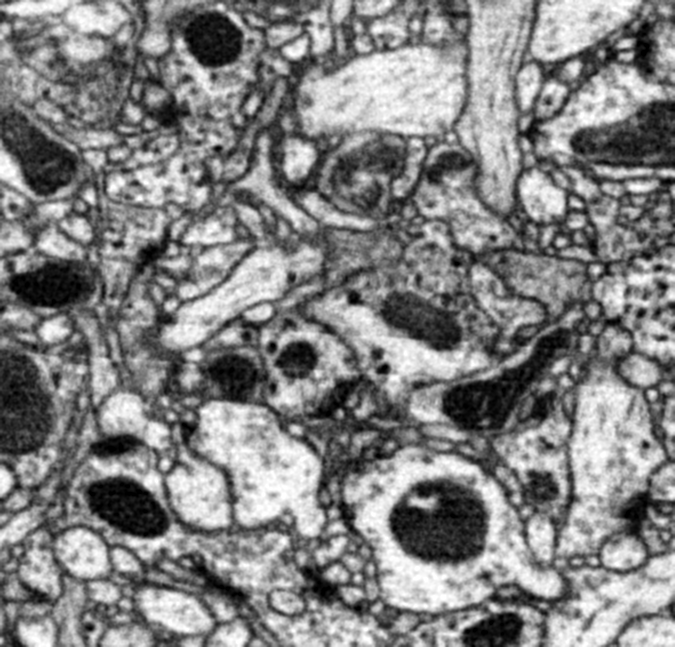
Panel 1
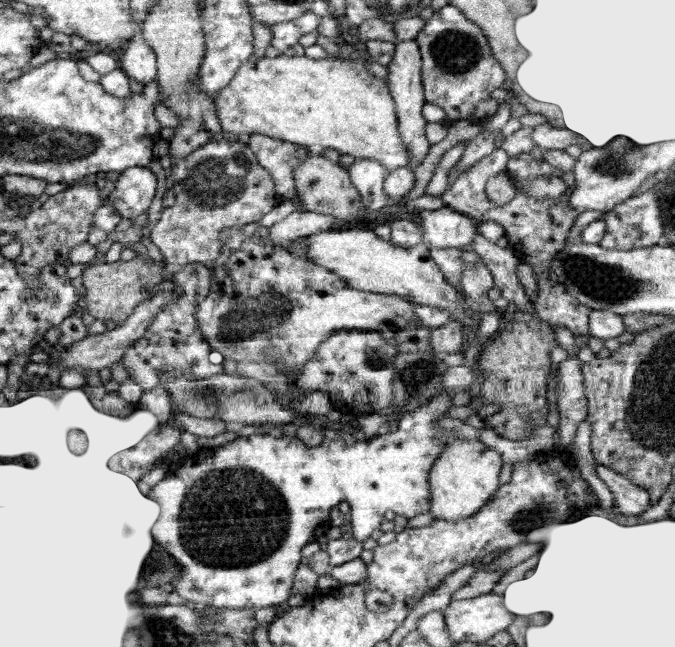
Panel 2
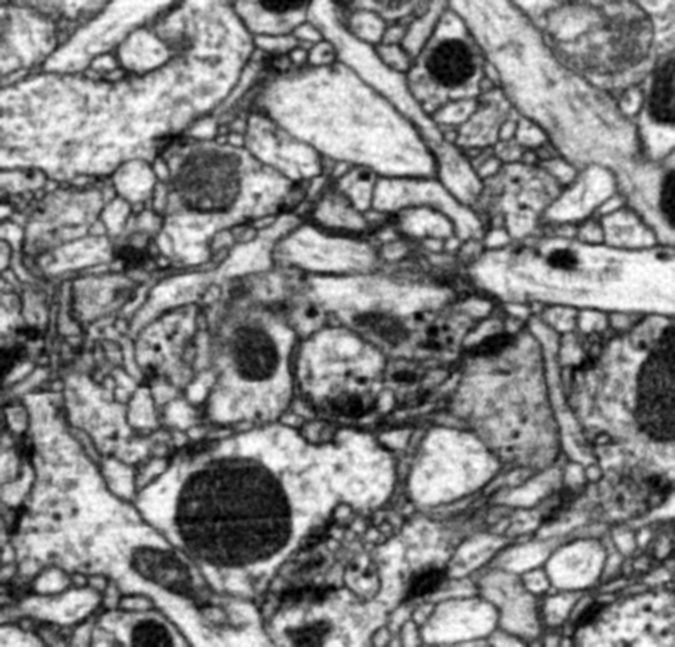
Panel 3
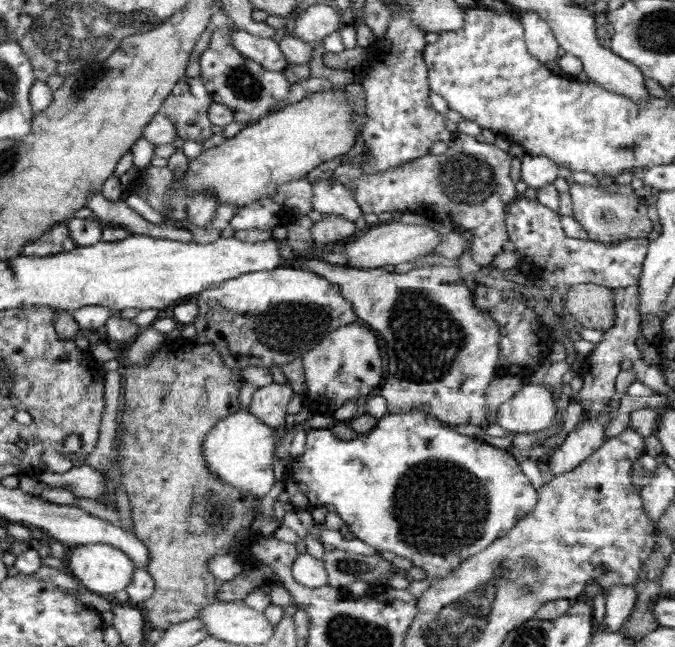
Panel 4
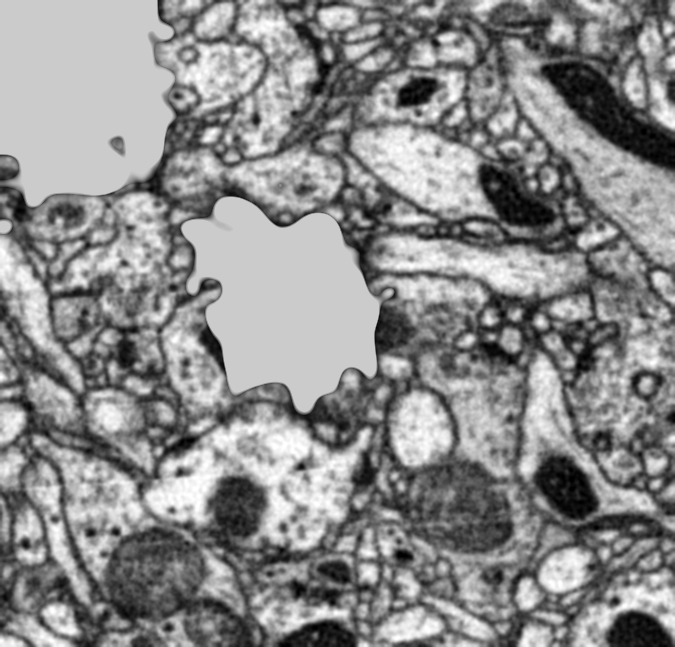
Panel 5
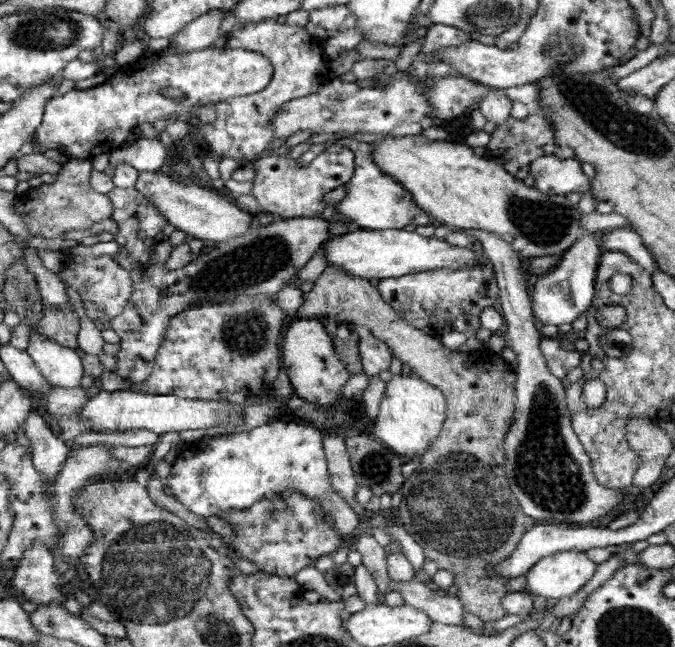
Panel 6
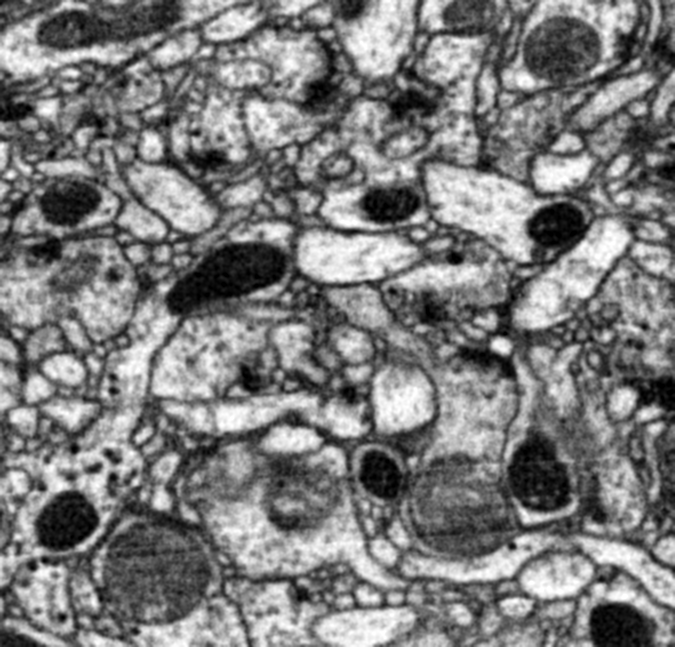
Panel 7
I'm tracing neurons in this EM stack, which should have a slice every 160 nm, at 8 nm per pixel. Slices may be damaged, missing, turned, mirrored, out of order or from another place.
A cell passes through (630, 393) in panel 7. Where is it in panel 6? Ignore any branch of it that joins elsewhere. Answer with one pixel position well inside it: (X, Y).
(651, 443)

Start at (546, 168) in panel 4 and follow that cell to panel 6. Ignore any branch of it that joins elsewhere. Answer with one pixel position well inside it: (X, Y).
(147, 155)

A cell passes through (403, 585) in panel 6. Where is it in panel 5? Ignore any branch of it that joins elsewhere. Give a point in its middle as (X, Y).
(462, 622)

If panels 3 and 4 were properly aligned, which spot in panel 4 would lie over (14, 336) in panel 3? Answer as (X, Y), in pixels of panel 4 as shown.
(660, 336)

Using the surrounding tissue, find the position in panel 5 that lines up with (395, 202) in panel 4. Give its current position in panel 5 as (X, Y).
(279, 202)

